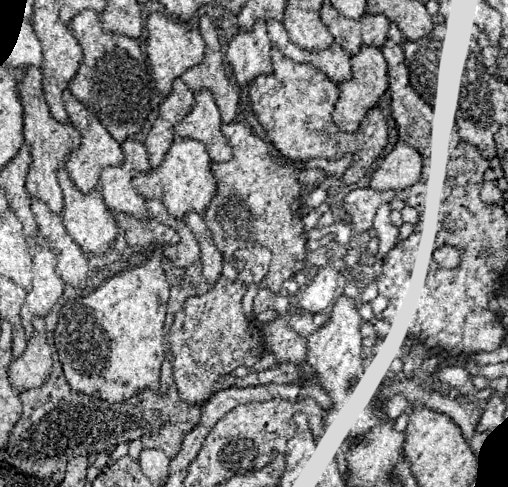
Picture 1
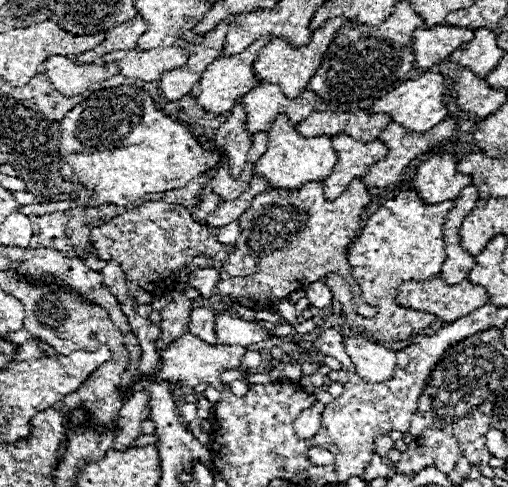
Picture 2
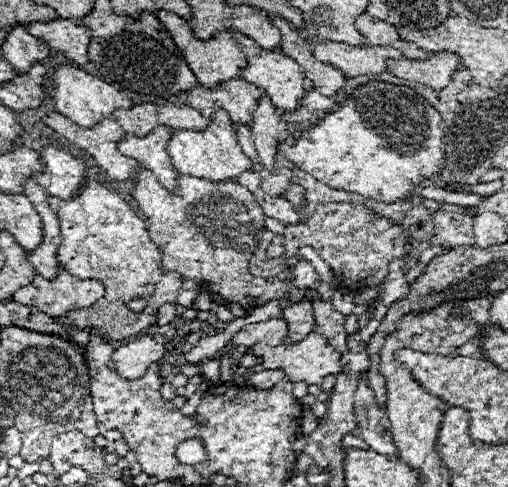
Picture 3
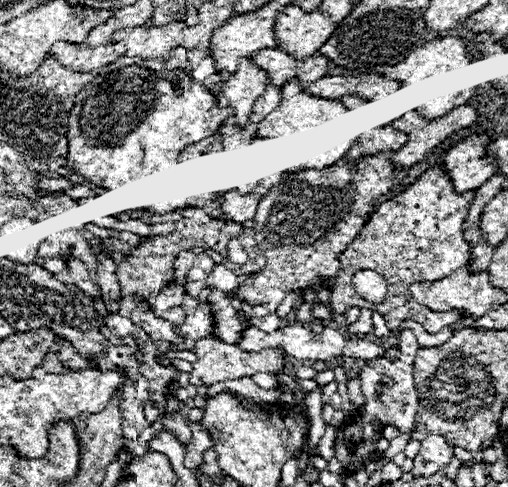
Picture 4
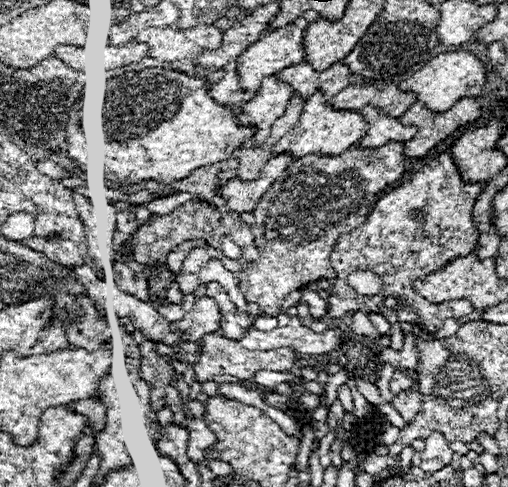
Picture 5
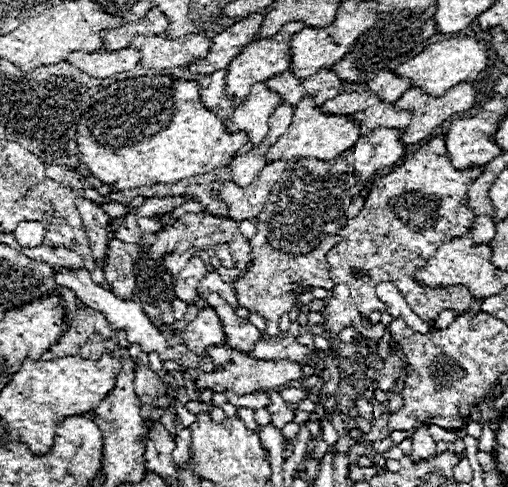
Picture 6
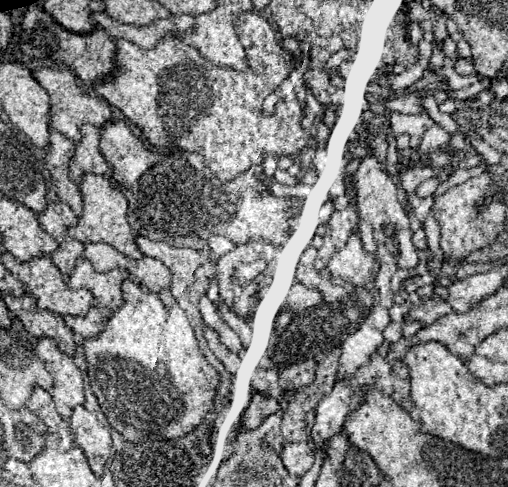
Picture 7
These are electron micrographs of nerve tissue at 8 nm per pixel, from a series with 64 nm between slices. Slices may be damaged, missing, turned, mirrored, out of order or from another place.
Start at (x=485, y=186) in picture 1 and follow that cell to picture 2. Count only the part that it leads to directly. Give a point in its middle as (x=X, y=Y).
(x=384, y=445)

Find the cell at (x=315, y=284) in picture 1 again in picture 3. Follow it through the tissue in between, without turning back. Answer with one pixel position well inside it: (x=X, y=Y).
(x=274, y=332)

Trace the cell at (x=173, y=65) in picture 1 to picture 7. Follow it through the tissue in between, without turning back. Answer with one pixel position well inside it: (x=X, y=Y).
(x=28, y=104)

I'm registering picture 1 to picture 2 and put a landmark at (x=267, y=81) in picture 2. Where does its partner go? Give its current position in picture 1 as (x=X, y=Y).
(x=96, y=174)

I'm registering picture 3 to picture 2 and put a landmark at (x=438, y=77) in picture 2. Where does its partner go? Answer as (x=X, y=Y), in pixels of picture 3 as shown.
(x=69, y=77)

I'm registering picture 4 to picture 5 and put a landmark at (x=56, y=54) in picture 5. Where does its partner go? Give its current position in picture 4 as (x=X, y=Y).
(x=58, y=49)

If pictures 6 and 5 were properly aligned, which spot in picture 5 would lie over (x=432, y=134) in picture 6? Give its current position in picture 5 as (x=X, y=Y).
(x=441, y=143)

